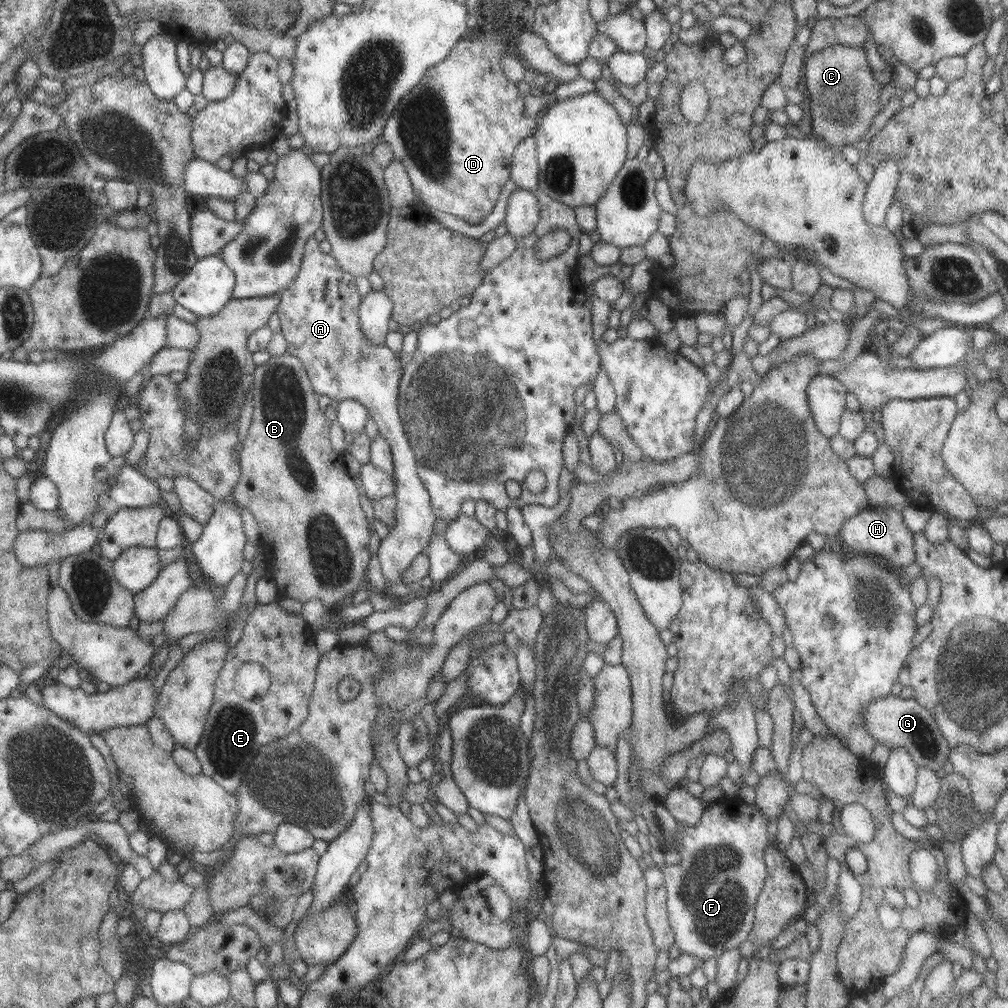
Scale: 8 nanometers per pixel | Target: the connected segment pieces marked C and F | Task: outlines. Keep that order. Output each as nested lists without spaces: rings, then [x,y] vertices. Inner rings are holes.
[[[834,45],[814,52],[804,62],[804,80],[808,86],[804,106],[810,108],[814,138],[834,148],[857,146],[879,113],[881,86],[874,79],[866,57],[864,48]]]
[[[740,802],[736,806],[720,806],[703,810],[700,822],[694,826],[682,826],[679,833],[678,862],[662,866],[661,873],[667,890],[667,915],[676,949],[680,954],[696,958],[717,958],[732,949],[739,949],[746,941],[755,919],[755,904],[768,876],[763,859],[769,846],[769,819],[755,804]]]

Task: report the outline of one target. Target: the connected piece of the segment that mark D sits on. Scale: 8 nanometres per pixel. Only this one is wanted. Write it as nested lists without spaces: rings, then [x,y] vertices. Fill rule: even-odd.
[[[478,32],[482,38],[476,38],[476,40],[470,40],[468,37],[463,39],[457,47],[454,48],[452,54],[448,59],[444,60],[440,64],[437,64],[434,68],[431,68],[426,78],[416,87],[413,92],[409,92],[404,99],[401,100],[400,106],[396,109],[394,117],[390,119],[388,125],[386,125],[385,136],[383,140],[391,144],[393,151],[395,152],[395,160],[406,165],[409,175],[411,176],[414,190],[418,197],[421,198],[422,203],[431,210],[440,210],[448,212],[448,214],[454,214],[454,216],[462,217],[462,220],[476,226],[480,224],[494,208],[496,200],[498,200],[498,194],[500,194],[500,188],[510,180],[510,158],[513,158],[513,152],[518,146],[520,146],[522,140],[528,139],[529,136],[534,134],[538,122],[534,118],[529,118],[524,114],[524,102],[520,98],[520,92],[518,88],[514,86],[515,82],[508,82],[506,76],[502,74],[502,68],[500,68],[500,56],[504,56],[509,50],[504,44],[504,38],[500,34],[484,34]]]

